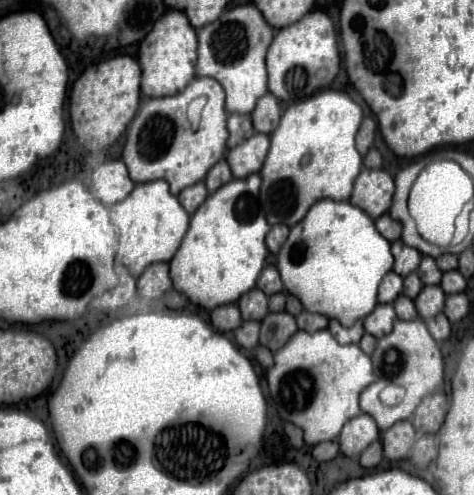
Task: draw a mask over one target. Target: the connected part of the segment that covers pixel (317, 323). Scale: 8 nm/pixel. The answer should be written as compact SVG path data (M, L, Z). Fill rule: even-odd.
M303 311L297 317L297 327L303 331L319 331L319 329L325 329L327 323L329 323L329 319L325 315L315 315L309 311Z

